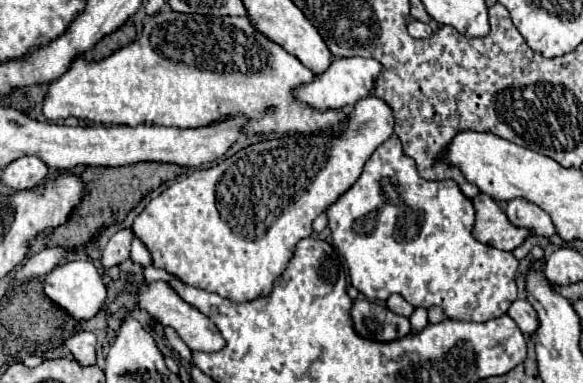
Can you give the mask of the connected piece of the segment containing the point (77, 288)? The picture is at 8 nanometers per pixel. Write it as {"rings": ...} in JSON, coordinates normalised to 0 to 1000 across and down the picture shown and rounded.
{"rings":[[[125,679],[125,684],[111,684],[111,689],[98,695],[94,705],[87,705],[81,715],[74,747],[77,747],[77,768],[98,799],[105,799],[111,815],[118,815],[132,836],[160,830],[173,809],[173,799],[180,789],[177,726],[170,721],[170,710],[160,695],[160,684],[153,684],[153,679]]]}

